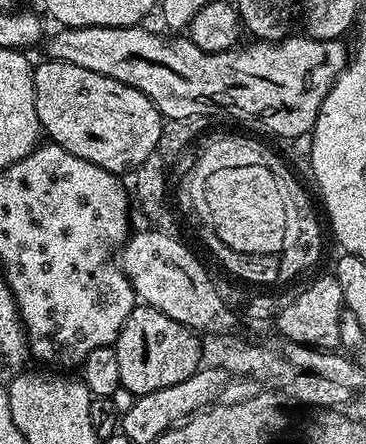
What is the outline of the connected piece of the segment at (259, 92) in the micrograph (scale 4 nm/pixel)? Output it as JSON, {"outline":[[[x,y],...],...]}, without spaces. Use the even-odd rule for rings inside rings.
{"outline":[[[145,25],[135,27],[61,27],[53,36],[46,38],[43,43],[45,55],[55,61],[63,61],[71,65],[79,65],[79,69],[91,69],[91,73],[103,73],[103,77],[111,77],[115,81],[123,81],[123,85],[131,85],[139,89],[139,93],[147,96],[157,110],[161,112],[165,119],[174,119],[175,117],[191,117],[192,115],[202,114],[201,107],[214,107],[217,111],[226,111],[229,115],[234,115],[237,119],[265,119],[265,127],[273,135],[282,135],[285,139],[297,139],[300,135],[308,136],[313,130],[319,109],[327,97],[327,93],[333,88],[333,83],[337,79],[337,74],[342,71],[347,62],[347,47],[341,39],[310,39],[304,33],[290,34],[284,39],[276,41],[249,41],[249,44],[238,46],[231,51],[223,53],[207,53],[199,49],[188,37],[169,37],[173,39],[164,39],[161,35],[156,35],[153,31],[148,31]]]}

